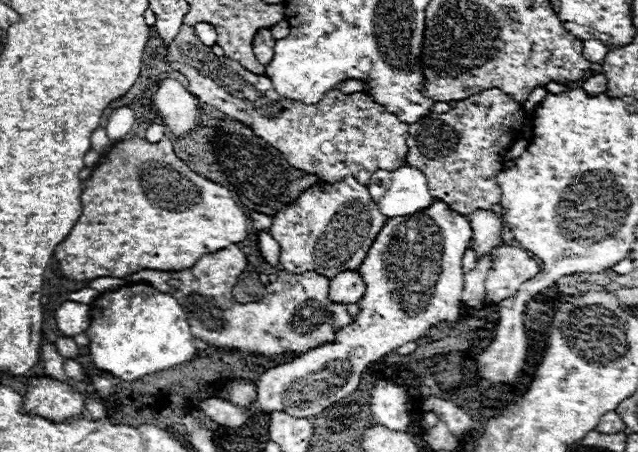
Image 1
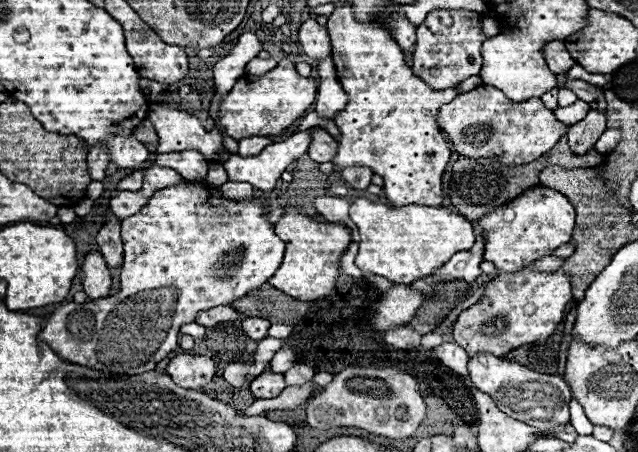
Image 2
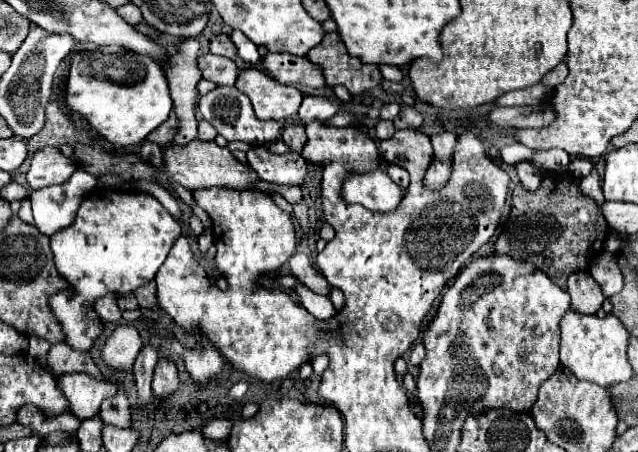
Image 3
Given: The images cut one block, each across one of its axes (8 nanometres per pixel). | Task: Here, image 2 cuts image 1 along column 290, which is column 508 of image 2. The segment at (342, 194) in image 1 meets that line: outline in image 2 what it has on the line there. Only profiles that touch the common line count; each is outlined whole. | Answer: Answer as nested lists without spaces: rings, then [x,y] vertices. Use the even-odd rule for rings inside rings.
[[[546,186],[528,188],[512,202],[490,210],[486,216],[474,222],[478,234],[484,236],[484,262],[492,262],[498,272],[520,272],[532,262],[554,254],[556,248],[572,240],[574,230],[574,206],[566,196]]]

